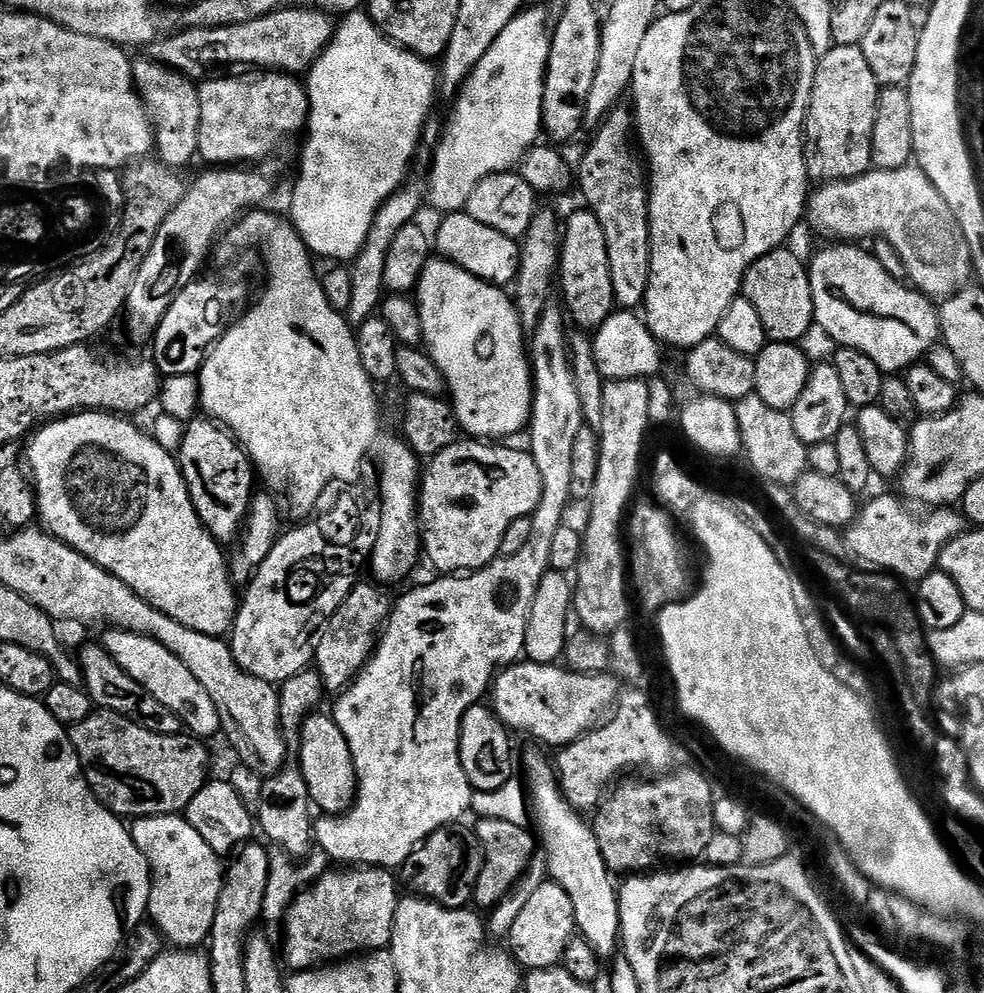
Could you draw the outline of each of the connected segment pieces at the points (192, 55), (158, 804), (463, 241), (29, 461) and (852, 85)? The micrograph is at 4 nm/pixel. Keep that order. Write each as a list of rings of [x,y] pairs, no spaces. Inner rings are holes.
[[[284,6],[256,21],[225,28],[188,28],[183,31],[177,36],[165,35],[157,40],[151,45],[150,56],[158,63],[187,76],[189,80],[200,82],[209,74],[224,70],[227,64],[248,64],[244,66],[252,70],[307,73],[313,62],[324,52],[326,45],[332,41],[334,20],[329,13],[317,12],[307,6]]]
[[[103,710],[93,711],[90,718],[83,720],[81,724],[71,725],[70,735],[72,745],[80,759],[80,765],[84,768],[84,778],[92,788],[92,793],[98,797],[104,805],[116,816],[121,818],[139,818],[142,816],[174,816],[183,813],[187,809],[188,803],[202,790],[204,784],[209,783],[208,776],[208,748],[203,739],[197,738],[191,734],[181,734],[178,736],[167,736],[166,734],[154,734],[142,726],[138,726],[133,720],[127,720],[125,716],[119,716],[116,712],[105,712]]]
[[[461,210],[445,215],[444,220],[434,232],[434,248],[436,248],[443,259],[449,260],[451,264],[456,264],[462,270],[474,274],[487,284],[497,286],[508,286],[515,281],[520,273],[520,244],[514,238],[506,234],[498,234],[498,230],[486,226],[482,222],[477,222],[470,218],[467,210]]]
[[[81,410],[63,418],[53,419],[43,426],[37,427],[31,433],[30,439],[27,441],[28,448],[26,444],[26,468],[30,473],[30,483],[36,493],[39,523],[48,535],[57,536],[59,540],[66,542],[74,550],[78,550],[86,558],[90,558],[95,564],[102,566],[122,582],[126,582],[126,586],[130,586],[134,590],[134,594],[138,594],[162,614],[182,622],[182,626],[186,626],[198,634],[227,637],[232,631],[232,623],[236,620],[238,592],[232,589],[234,580],[230,575],[229,561],[227,559],[224,561],[225,549],[220,541],[205,530],[203,522],[198,518],[198,514],[194,510],[194,502],[188,493],[188,483],[184,480],[184,475],[180,473],[177,457],[162,446],[158,446],[158,442],[153,440],[145,429],[143,432],[142,429],[135,428],[128,420],[131,419],[120,414],[99,410]]]
[[[838,44],[825,56],[819,57],[814,74],[814,90],[808,107],[804,145],[804,161],[808,167],[808,175],[813,181],[853,180],[859,176],[865,176],[870,171],[874,118],[881,87],[882,85],[874,78],[874,70],[870,70],[869,64],[866,63],[866,54],[862,54],[862,50],[857,45],[842,46]]]

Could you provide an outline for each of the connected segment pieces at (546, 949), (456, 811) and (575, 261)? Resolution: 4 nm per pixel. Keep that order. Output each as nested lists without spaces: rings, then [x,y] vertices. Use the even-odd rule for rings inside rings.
[[[545,882],[529,891],[526,906],[522,906],[522,914],[518,914],[506,940],[512,943],[511,955],[515,956],[521,969],[555,968],[563,961],[566,946],[577,932],[574,902],[570,900],[570,894],[566,894],[562,886]]]
[[[549,303],[544,309],[542,318],[534,329],[530,338],[530,363],[532,366],[532,418],[530,427],[527,429],[528,444],[527,451],[531,452],[534,458],[534,466],[538,466],[538,474],[542,478],[542,498],[538,502],[535,512],[532,513],[532,533],[530,542],[518,550],[518,554],[509,556],[497,556],[495,560],[490,561],[484,568],[478,568],[475,572],[467,574],[444,574],[440,580],[432,580],[429,584],[424,584],[421,588],[412,588],[400,601],[391,605],[387,621],[382,629],[382,635],[379,637],[376,645],[376,651],[372,653],[364,669],[356,675],[356,679],[335,697],[336,709],[330,712],[335,720],[338,730],[346,738],[346,746],[350,746],[350,754],[354,758],[354,770],[356,771],[356,803],[348,809],[347,812],[338,815],[325,815],[324,820],[317,819],[314,824],[314,840],[317,845],[324,847],[324,852],[332,860],[337,860],[340,866],[367,866],[370,868],[383,868],[385,870],[399,869],[410,858],[410,854],[415,850],[423,840],[430,834],[434,834],[440,828],[446,828],[460,822],[464,815],[469,815],[472,806],[473,788],[466,778],[466,770],[462,770],[460,761],[460,727],[462,718],[470,706],[481,703],[489,695],[492,687],[492,681],[496,679],[498,673],[507,668],[510,664],[515,664],[521,659],[524,643],[526,642],[526,626],[530,622],[530,610],[534,606],[534,594],[542,582],[542,578],[550,570],[550,550],[554,550],[554,538],[558,530],[566,523],[564,511],[567,510],[568,504],[572,500],[572,491],[570,490],[570,478],[572,476],[572,452],[574,442],[578,435],[578,430],[586,426],[584,411],[582,410],[582,398],[578,394],[576,385],[576,370],[572,366],[572,352],[568,349],[568,337],[570,324],[566,319],[566,312],[559,303]]]
[[[586,206],[570,213],[568,220],[566,216],[560,246],[558,288],[564,291],[563,307],[577,329],[598,329],[617,311],[614,282],[610,282],[610,254],[606,254],[606,233],[602,230],[602,222],[598,222]]]

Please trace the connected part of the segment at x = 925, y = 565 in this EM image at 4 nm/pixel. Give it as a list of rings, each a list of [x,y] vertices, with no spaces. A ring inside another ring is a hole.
[[[876,496],[865,508],[863,505],[857,511],[855,520],[846,529],[848,550],[864,563],[861,565],[883,570],[901,581],[919,582],[939,565],[944,547],[966,531],[966,521],[955,507],[917,510],[897,496]]]

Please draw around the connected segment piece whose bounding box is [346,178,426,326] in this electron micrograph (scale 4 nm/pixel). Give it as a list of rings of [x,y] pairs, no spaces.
[[[409,179],[386,203],[378,210],[374,222],[370,226],[370,234],[366,234],[366,242],[362,250],[357,254],[356,259],[351,261],[350,271],[352,274],[352,287],[350,306],[346,313],[349,324],[359,326],[372,316],[377,315],[378,309],[386,295],[384,279],[386,278],[386,254],[390,254],[390,245],[394,243],[394,238],[398,238],[398,233],[407,224],[413,223],[417,219],[420,207],[426,204],[426,184],[423,179]]]

